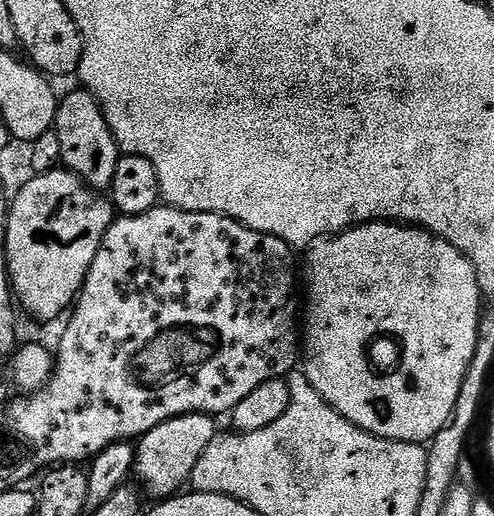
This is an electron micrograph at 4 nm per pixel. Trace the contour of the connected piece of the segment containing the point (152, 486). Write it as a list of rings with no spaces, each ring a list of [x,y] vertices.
[[[182,414],[176,418],[165,420],[157,424],[135,446],[135,469],[143,481],[142,489],[155,497],[155,500],[166,500],[178,495],[191,481],[193,468],[197,468],[197,460],[205,448],[209,448],[215,439],[217,427],[216,419],[209,414]]]

